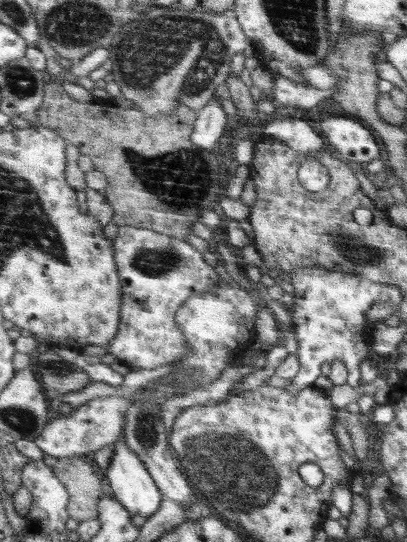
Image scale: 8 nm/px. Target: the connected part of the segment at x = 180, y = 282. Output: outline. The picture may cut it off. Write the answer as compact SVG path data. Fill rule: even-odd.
M122 225L115 238L115 261L122 285L121 323L108 353L128 367L156 369L182 361L191 352L178 329L178 308L190 296L206 293L220 283L216 271L186 239L158 233L142 226Z

